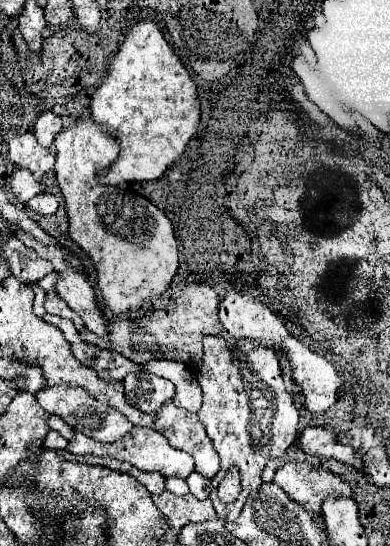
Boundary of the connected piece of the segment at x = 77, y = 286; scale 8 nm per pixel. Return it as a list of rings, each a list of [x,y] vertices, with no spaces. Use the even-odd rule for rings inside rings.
[[[16,234],[26,246],[36,250],[42,258],[50,260],[54,264],[54,270],[58,272],[58,284],[56,292],[58,296],[76,312],[82,316],[86,328],[94,332],[98,338],[106,338],[108,330],[102,320],[102,314],[94,302],[94,290],[88,284],[88,278],[84,272],[74,270],[66,264],[64,252],[58,246],[42,246],[40,242],[34,242],[34,238],[26,238],[26,234]]]

